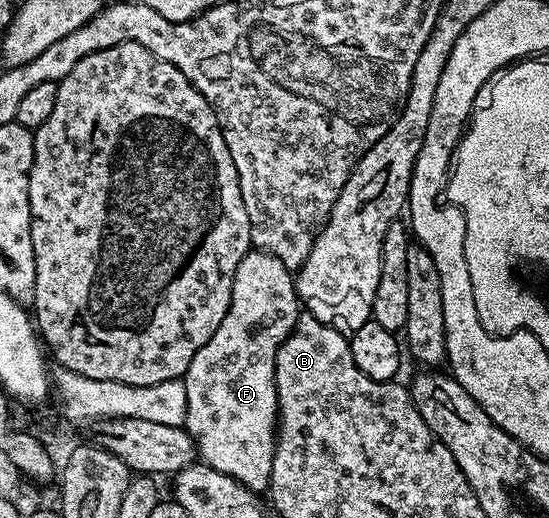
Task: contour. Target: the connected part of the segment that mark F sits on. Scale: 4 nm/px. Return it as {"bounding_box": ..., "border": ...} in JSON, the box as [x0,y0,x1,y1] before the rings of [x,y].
{"bounding_box":[184,248,299,492],"border":[[[252,248],[244,260],[240,260],[240,268],[236,268],[230,307],[224,320],[220,320],[220,328],[216,328],[216,332],[212,332],[212,340],[208,340],[208,344],[204,344],[204,348],[192,356],[192,364],[188,364],[184,375],[188,396],[184,428],[192,436],[197,457],[205,465],[216,468],[216,472],[232,476],[232,480],[255,492],[265,491],[272,476],[274,444],[278,433],[278,393],[274,379],[276,352],[294,330],[299,313],[295,275],[287,266],[280,264],[276,256]]]}

